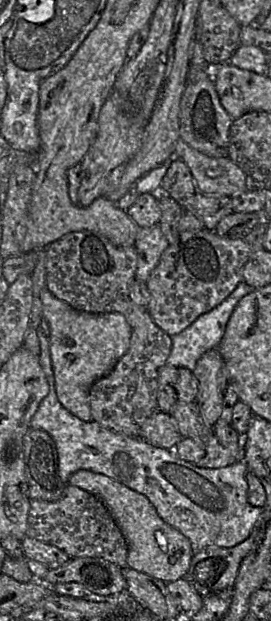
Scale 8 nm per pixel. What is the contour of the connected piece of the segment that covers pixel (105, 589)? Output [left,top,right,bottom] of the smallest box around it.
[36,558,126,597]

